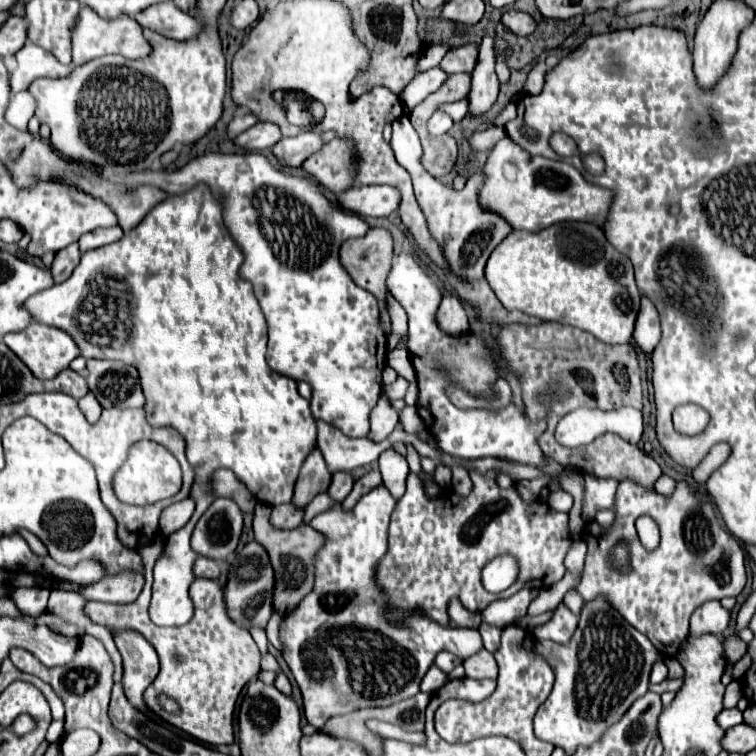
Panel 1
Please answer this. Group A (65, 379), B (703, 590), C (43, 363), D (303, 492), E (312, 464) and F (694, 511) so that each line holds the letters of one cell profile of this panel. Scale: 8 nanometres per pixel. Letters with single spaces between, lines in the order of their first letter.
A
B F
C
D E

